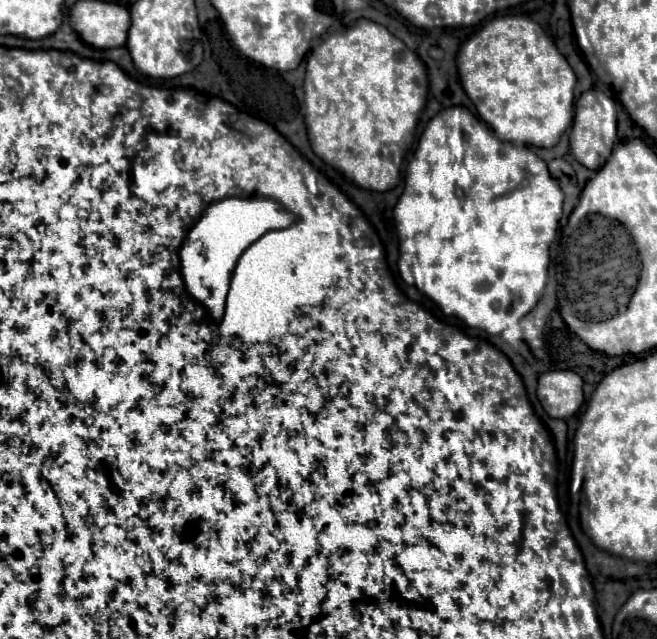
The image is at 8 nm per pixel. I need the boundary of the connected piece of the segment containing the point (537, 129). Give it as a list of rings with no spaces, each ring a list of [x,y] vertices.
[[[524,15],[492,17],[458,53],[466,95],[498,139],[554,147],[572,121],[574,71],[544,29]]]

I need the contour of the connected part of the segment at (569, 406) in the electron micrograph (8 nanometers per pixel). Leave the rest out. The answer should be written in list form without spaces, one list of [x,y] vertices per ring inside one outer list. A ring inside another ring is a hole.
[[[548,371],[538,379],[536,391],[544,411],[554,419],[576,415],[585,403],[583,380],[574,371]]]

